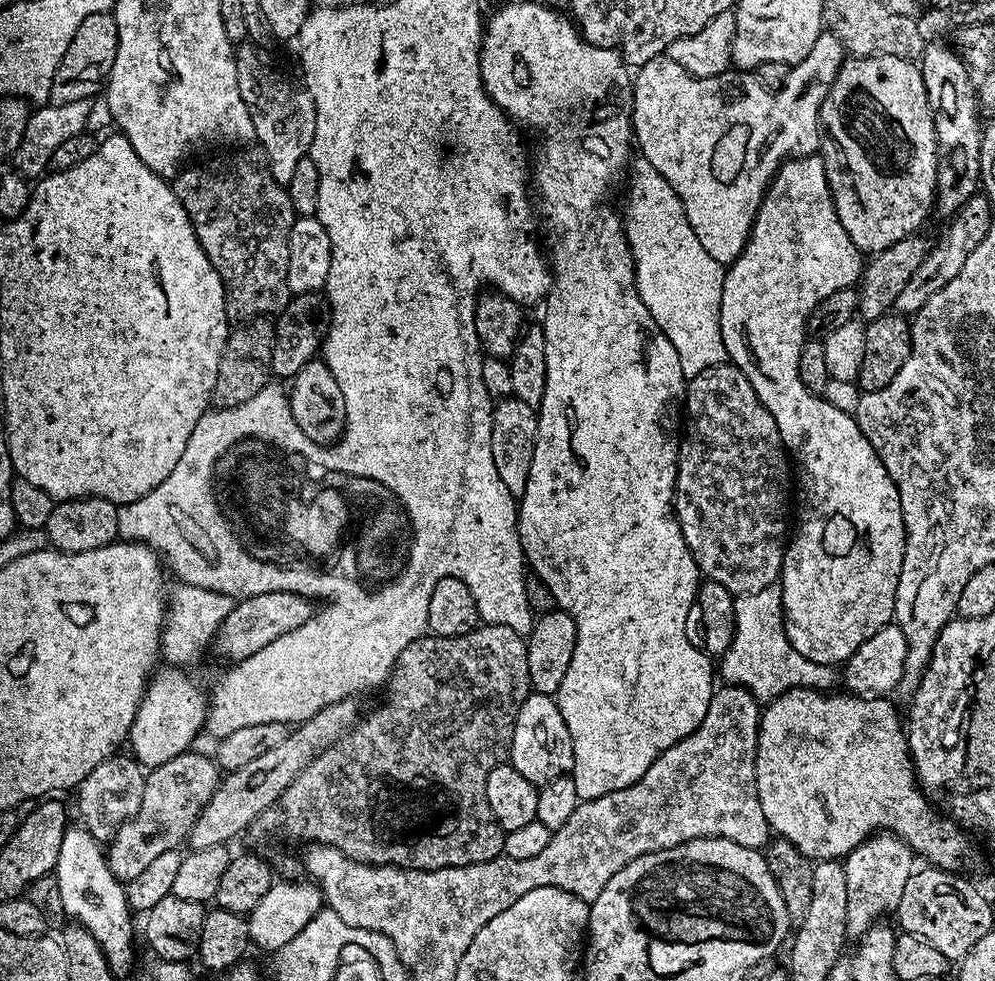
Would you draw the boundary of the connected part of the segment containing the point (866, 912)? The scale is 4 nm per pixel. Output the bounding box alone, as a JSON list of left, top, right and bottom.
[843,834,914,938]

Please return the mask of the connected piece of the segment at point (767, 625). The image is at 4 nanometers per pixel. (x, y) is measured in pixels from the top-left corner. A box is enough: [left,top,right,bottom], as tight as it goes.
[718,582,838,702]

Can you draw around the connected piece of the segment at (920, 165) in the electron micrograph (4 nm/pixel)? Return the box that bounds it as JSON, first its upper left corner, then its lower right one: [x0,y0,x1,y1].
[820,56,941,254]

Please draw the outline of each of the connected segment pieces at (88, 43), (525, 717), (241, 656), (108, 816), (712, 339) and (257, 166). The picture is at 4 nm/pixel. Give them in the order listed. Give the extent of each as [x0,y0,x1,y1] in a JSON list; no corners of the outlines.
[[50,12,118,104],[510,692,574,786],[214,592,314,662],[74,754,145,840],[636,260,728,378],[171,146,297,321]]

